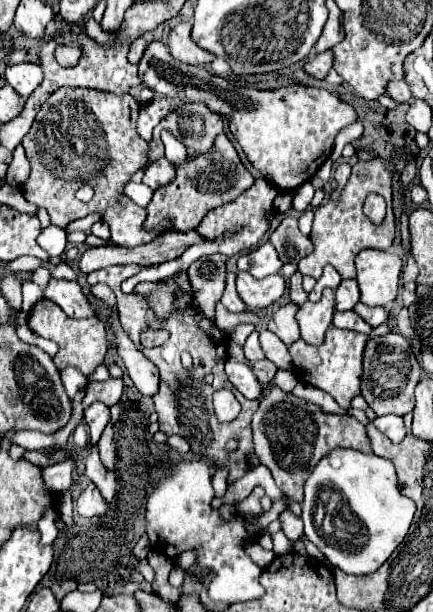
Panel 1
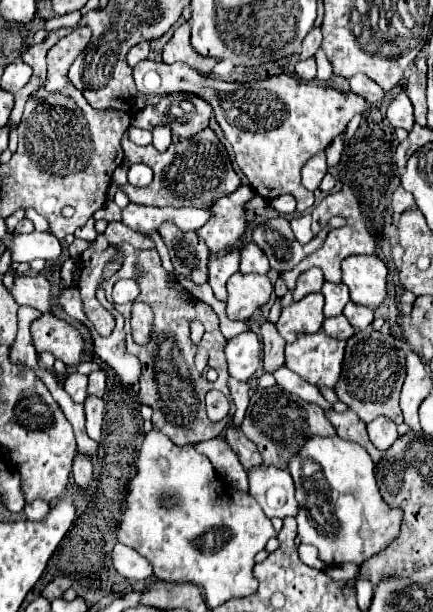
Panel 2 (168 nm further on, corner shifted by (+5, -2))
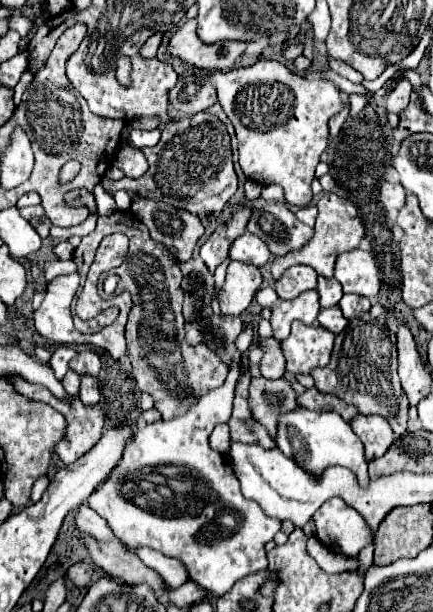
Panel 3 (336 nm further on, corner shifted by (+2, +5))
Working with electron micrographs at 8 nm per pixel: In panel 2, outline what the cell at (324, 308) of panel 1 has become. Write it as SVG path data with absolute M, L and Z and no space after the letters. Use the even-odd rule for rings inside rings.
M314 292L302 298L300 302L294 302L292 306L286 306L280 314L280 320L276 322L278 332L286 338L286 342L298 340L298 334L314 334L322 328L324 314L322 314L322 294Z

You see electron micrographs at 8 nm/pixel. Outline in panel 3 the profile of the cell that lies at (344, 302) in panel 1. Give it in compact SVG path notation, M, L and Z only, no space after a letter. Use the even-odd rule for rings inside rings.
M327 277L317 279L317 293L319 293L321 307L335 307L343 297L339 281L337 279L327 279Z

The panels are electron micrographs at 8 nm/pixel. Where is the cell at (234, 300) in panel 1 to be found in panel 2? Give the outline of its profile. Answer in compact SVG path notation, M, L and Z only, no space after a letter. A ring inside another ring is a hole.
M230 250L228 254L210 260L208 264L208 284L214 290L214 296L226 302L226 280L238 272L238 250Z

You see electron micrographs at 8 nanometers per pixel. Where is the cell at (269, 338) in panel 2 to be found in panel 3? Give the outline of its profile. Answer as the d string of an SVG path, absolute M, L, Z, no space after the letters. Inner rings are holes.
M263 339L261 341L265 345L265 355L259 363L261 375L265 379L281 379L285 373L285 357L281 353L281 345L277 339Z

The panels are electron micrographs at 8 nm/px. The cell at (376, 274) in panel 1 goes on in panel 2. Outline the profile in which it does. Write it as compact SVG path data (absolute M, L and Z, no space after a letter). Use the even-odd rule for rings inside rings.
M350 256L342 262L342 282L350 288L350 300L354 304L378 308L386 298L386 282L388 282L388 266L378 256Z

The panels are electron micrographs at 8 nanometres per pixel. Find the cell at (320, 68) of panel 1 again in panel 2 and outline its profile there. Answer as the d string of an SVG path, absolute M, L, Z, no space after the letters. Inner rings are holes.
M308 58L308 60L302 60L296 64L296 74L302 78L302 80L314 80L316 78L316 60L314 58Z

